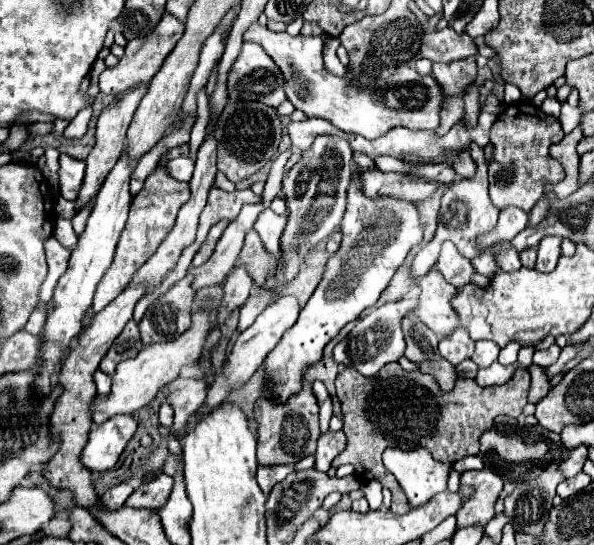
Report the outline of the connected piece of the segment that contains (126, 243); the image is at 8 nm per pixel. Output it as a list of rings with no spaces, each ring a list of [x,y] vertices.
[[[159,165],[145,181],[145,187],[139,191],[137,197],[133,197],[131,203],[131,211],[129,211],[129,219],[127,225],[121,233],[121,239],[117,243],[117,251],[115,251],[115,259],[109,267],[109,271],[105,273],[103,281],[97,285],[97,293],[93,299],[93,311],[99,313],[103,307],[107,307],[131,281],[133,273],[155,253],[155,249],[159,247],[159,243],[165,239],[165,235],[171,231],[171,227],[175,225],[177,219],[177,211],[179,207],[189,199],[189,185],[175,181],[169,177],[165,165]]]

